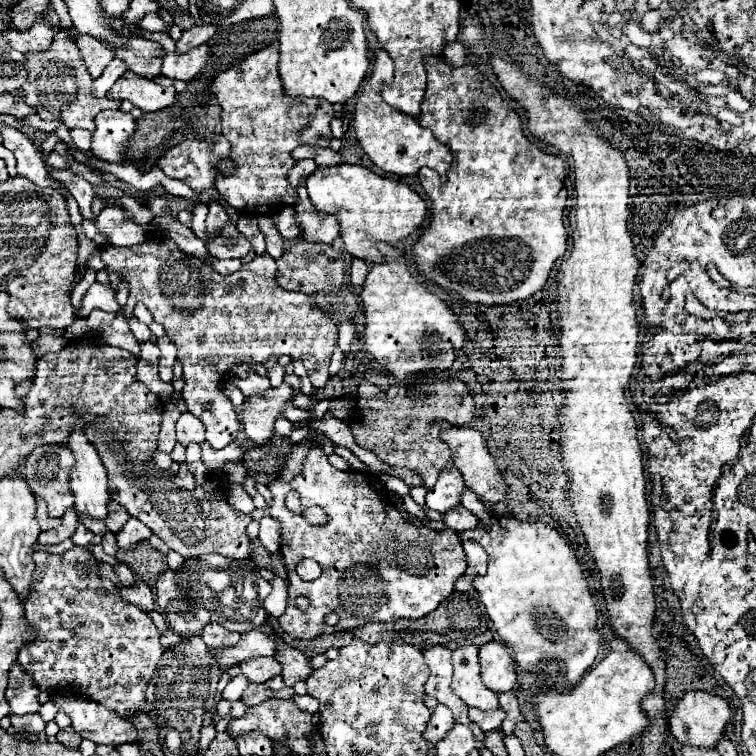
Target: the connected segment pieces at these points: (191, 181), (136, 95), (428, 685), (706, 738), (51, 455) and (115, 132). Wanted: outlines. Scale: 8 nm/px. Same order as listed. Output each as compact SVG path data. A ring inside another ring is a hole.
M217 136L211 144L205 140L185 140L173 150L165 152L157 164L169 176L187 182L195 192L213 188L217 168L215 164L229 158L229 142Z
M127 70L107 92L111 100L129 100L143 112L157 112L175 102L175 88L163 88L149 78L143 78L131 70Z
M433 646L429 650L425 650L425 662L431 670L429 680L425 682L425 692L427 696L435 696L441 704L445 704L455 720L467 720L467 726L473 732L473 738L483 742L483 732L481 728L471 722L471 718L467 716L467 704L463 704L463 700L459 700L453 692L451 692L451 672L453 672L453 664L451 664L451 650L443 648L443 646Z
M685 692L685 696L677 702L669 724L671 724L671 734L681 742L681 744L691 744L691 746L705 746L713 748L719 742L719 736L723 736L725 724L729 722L731 710L727 702L721 696L709 694L709 692Z
M61 444L39 446L25 458L27 484L47 502L51 518L61 518L73 506L73 496L67 488L67 476L73 464L71 450Z
M103 110L95 116L95 124L91 154L105 162L131 164L131 160L125 158L125 150L135 132L135 118L121 110Z

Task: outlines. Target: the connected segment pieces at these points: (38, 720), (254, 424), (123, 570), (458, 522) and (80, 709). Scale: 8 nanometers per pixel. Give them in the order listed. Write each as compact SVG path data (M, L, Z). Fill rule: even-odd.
M38 713L27 714L27 716L11 714L11 726L19 728L21 732L35 732L35 734L45 730L45 722Z
M281 384L277 388L269 388L265 394L247 396L241 406L243 430L249 440L257 444L265 444L273 436L273 418L281 414L281 406L291 402L293 388L289 384Z
M115 564L113 566L113 570L115 570L115 574L119 576L119 586L127 586L127 584L133 584L135 582L135 574L125 566L125 564Z
M457 506L457 508L451 508L447 512L443 512L443 524L455 532L465 532L465 530L471 530L477 526L477 516L469 510L465 510L463 506Z
M67 692L53 694L51 702L55 702L59 710L71 718L71 726L85 740L107 746L137 742L137 730L133 728L133 724L103 708L103 704L95 704Z

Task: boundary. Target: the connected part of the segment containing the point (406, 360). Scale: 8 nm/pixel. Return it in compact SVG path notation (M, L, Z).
M405 264L373 266L361 288L365 328L363 352L369 352L397 380L417 372L451 368L455 352L465 344L465 330L451 308L415 280Z

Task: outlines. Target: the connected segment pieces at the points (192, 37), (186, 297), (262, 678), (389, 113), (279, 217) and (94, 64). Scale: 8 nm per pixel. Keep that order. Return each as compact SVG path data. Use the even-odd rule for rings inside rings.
M193 26L183 32L183 36L177 40L177 52L187 52L191 48L197 48L201 44L207 44L207 40L215 34L215 26Z
M169 238L155 242L149 240L131 247L107 244L101 248L101 260L107 268L125 276L125 280L131 284L131 296L147 306L147 310L153 314L153 320L165 328L167 336L177 346L177 360L183 364L185 378L183 400L187 402L187 410L205 424L207 442L211 448L225 448L237 438L239 432L237 412L219 388L233 364L243 364L249 358L261 364L271 356L291 356L293 360L301 360L305 364L313 388L325 388L329 380L329 360L337 344L337 322L323 314L309 296L279 288L275 282L275 260L267 252L243 264L241 270L229 276L217 274L205 260L187 258Z
M255 658L255 660L247 660L243 664L239 664L241 674L249 680L249 682L267 682L269 678L281 674L281 664L275 658Z
M381 48L373 50L373 58L375 58L373 70L367 78L367 86L359 92L359 98L355 104L355 116L353 116L353 128L357 134L359 146L371 158L371 162L387 174L409 176L409 174L417 174L419 168L423 166L429 166L439 174L445 174L453 160L451 150L445 144L439 144L439 140L435 140L435 136L431 136L427 128L421 128L415 118L383 102L379 88L383 86L383 82L393 80L393 60Z
M283 208L279 214L273 214L273 222L277 232L283 238L297 238L299 236L299 226L295 222L295 210L293 208Z
M79 34L79 36L75 38L75 42L77 42L77 48L79 48L79 52L81 52L83 62L85 62L87 68L89 68L89 74L91 74L93 78L97 78L97 76L105 70L105 66L113 60L111 48L107 48L101 40L91 38L91 36L85 36L85 34Z

